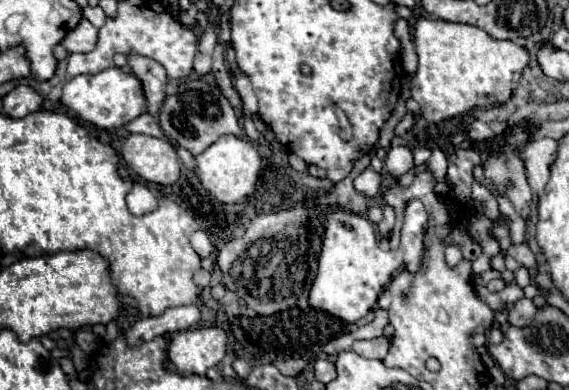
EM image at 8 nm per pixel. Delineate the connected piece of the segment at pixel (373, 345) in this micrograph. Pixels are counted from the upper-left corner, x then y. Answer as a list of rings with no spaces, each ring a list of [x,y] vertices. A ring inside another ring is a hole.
[[[375,337],[369,341],[355,341],[353,343],[353,351],[363,357],[369,357],[369,359],[383,359],[387,349],[389,349],[387,337]]]

